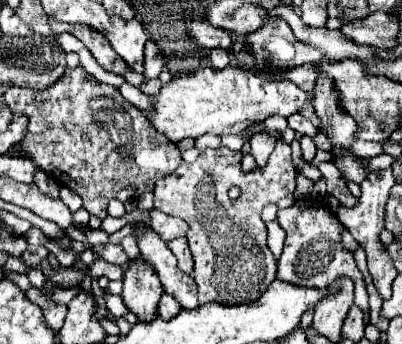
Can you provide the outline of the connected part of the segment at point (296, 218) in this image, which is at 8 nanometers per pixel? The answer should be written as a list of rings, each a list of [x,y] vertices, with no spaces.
[[[304,197],[304,199],[298,199],[292,207],[288,209],[282,209],[278,211],[278,217],[276,221],[284,227],[286,231],[286,241],[284,241],[284,251],[282,251],[282,257],[278,261],[278,279],[280,281],[286,281],[286,283],[292,283],[292,285],[300,285],[300,287],[314,287],[314,289],[324,289],[330,285],[330,279],[336,279],[340,275],[348,275],[354,279],[354,287],[357,292],[354,292],[354,303],[358,307],[362,307],[364,313],[368,313],[368,293],[366,285],[364,285],[364,279],[362,279],[362,273],[358,271],[356,263],[354,263],[354,257],[350,253],[346,253],[346,249],[342,249],[340,245],[340,239],[338,239],[338,219],[334,213],[330,213],[326,209],[326,205],[320,201],[320,199],[312,199],[312,197]]]

